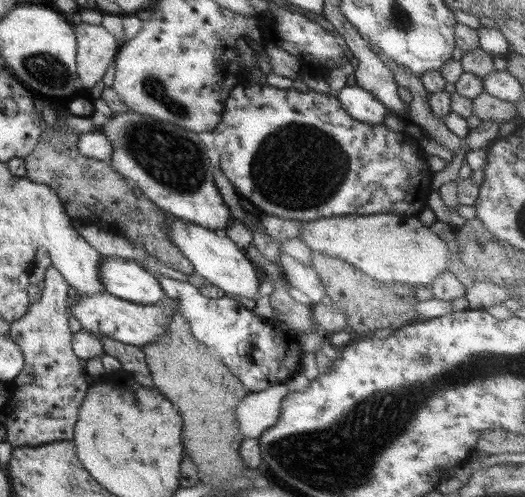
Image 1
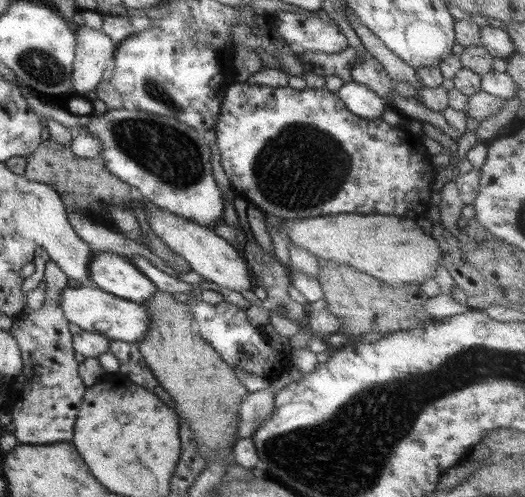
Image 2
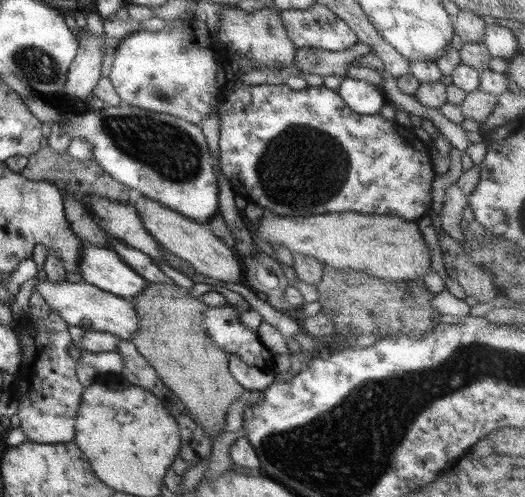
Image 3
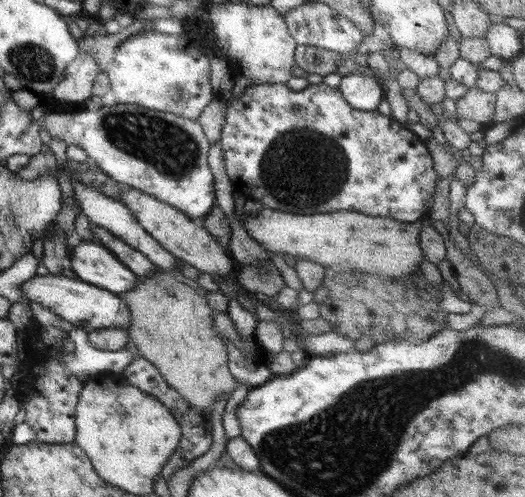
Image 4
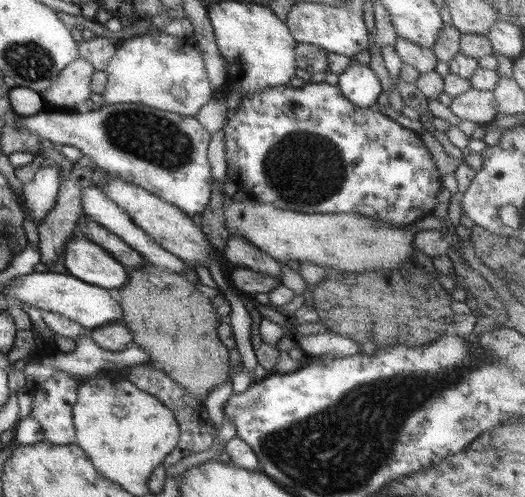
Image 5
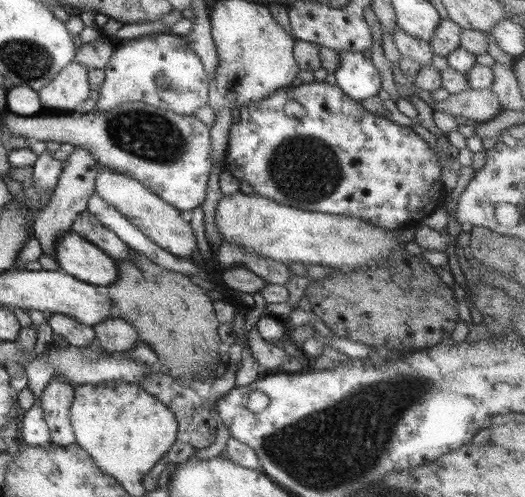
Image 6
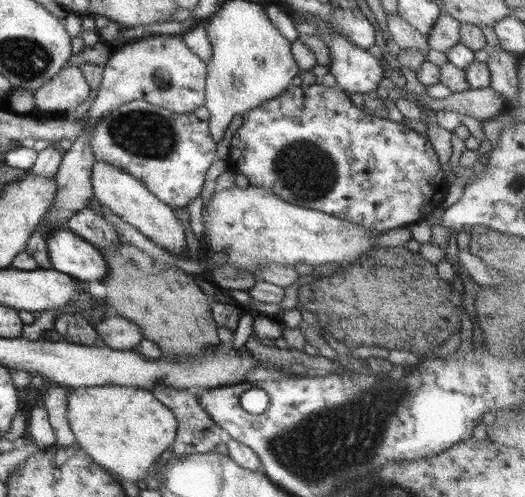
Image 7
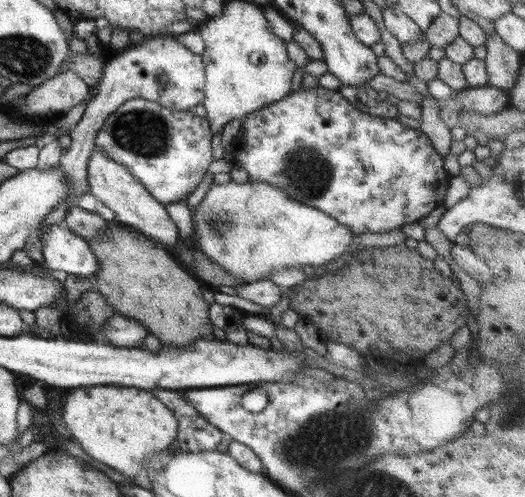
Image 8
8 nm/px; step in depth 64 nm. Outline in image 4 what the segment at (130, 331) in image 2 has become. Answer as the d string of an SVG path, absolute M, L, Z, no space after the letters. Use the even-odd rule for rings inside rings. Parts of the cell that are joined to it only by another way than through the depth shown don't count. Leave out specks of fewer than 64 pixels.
M37 275L22 284L22 293L26 293L26 298L30 303L38 302L43 308L48 308L48 311L60 316L65 324L70 322L87 333L104 328L127 329L132 320L131 311L119 296L88 282L68 278L68 276Z

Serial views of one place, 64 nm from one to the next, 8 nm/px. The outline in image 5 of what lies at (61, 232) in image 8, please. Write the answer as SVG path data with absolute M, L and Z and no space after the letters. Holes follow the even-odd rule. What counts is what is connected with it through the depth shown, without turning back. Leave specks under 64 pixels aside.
M74 234L64 250L64 265L78 280L108 290L118 290L129 281L129 272L104 248Z

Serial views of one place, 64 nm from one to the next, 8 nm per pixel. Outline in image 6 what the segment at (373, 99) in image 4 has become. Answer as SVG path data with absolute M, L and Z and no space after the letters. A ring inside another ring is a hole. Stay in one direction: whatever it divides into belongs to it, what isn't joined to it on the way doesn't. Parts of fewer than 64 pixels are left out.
M338 52L340 66L334 70L336 85L346 96L356 102L362 102L370 96L376 96L381 88L382 79L372 58L364 56L363 52Z

